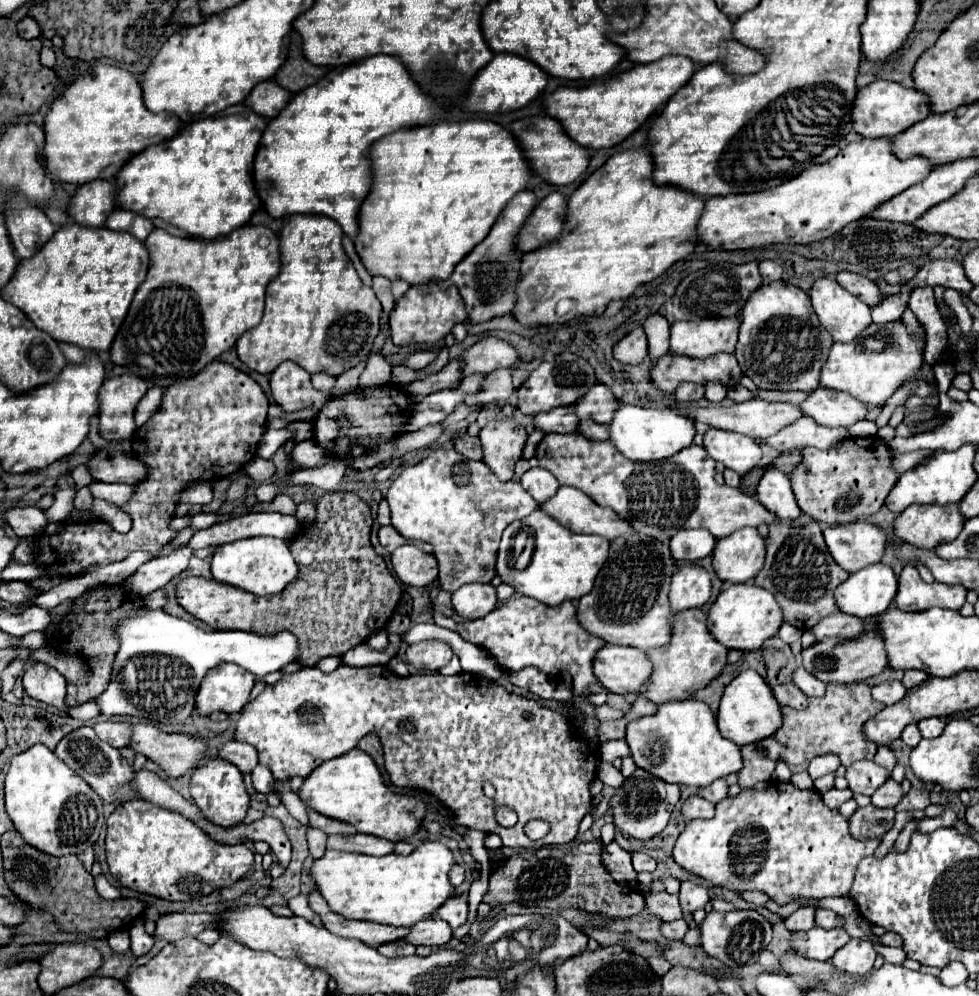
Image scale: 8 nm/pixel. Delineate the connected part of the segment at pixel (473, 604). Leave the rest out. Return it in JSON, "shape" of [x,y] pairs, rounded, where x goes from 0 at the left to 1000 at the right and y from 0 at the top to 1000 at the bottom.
{"shape":[[[473,586],[463,594],[461,606],[473,622],[493,620],[508,606],[506,590],[502,586]]]}

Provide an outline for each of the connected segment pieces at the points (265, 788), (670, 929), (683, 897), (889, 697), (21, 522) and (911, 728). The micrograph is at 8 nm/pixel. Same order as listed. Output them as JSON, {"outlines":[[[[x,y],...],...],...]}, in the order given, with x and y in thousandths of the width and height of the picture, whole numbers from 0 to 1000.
{"outlines":[[[[263,767],[263,769],[258,771],[258,775],[256,775],[256,781],[258,781],[258,791],[260,791],[263,795],[269,795],[269,797],[279,795],[279,787],[281,787],[281,783],[279,783],[277,773],[275,773],[273,769]]],[[[694,922],[689,926],[677,926],[677,938],[681,942],[685,942],[685,944],[698,944],[702,934],[704,934],[704,930],[702,930],[702,926],[698,922]]],[[[696,886],[694,906],[700,916],[710,916],[714,912],[720,912],[720,908],[726,904],[724,894],[720,890],[708,888],[708,886]]],[[[912,683],[912,685],[902,685],[892,689],[892,701],[902,705],[902,707],[914,707],[924,699],[926,691],[922,691],[922,685]]],[[[38,508],[11,510],[9,514],[5,514],[5,522],[19,540],[44,536],[44,532],[50,524],[48,514],[44,510],[38,510]]],[[[928,727],[924,733],[922,733],[922,737],[920,737],[920,743],[926,747],[926,749],[937,749],[939,747],[939,743],[941,743],[941,735],[939,735],[939,731],[937,731],[937,727]]]]}

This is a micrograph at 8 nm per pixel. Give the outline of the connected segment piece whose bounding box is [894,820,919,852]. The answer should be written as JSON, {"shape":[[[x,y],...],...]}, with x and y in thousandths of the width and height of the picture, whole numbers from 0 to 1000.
{"shape":[[[932,823],[919,835],[913,848],[916,855],[924,855],[926,853],[930,845],[930,837],[935,834],[937,827],[939,827],[939,823]]]}

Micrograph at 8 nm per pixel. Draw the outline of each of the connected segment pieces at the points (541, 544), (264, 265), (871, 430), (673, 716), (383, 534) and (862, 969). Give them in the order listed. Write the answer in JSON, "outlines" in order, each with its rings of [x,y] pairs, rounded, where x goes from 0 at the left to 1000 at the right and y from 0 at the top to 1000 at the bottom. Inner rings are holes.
{"outlines":[[[[553,512],[542,514],[540,518],[524,524],[516,534],[508,556],[508,578],[516,584],[526,588],[526,592],[534,598],[546,600],[559,608],[571,608],[575,602],[591,602],[598,598],[608,584],[608,578],[612,576],[614,568],[620,562],[622,554],[622,542],[614,538],[598,538],[587,536],[579,530],[575,530],[571,524],[567,524],[563,518],[559,518]],[[534,534],[540,534],[546,542],[546,550],[542,554],[540,566],[532,572],[526,570],[532,554],[534,554]]],[[[246,227],[242,229],[240,233],[232,235],[230,239],[220,239],[220,241],[203,241],[203,239],[183,239],[183,237],[175,237],[173,233],[164,231],[164,229],[158,229],[154,233],[154,237],[148,241],[148,247],[152,251],[152,259],[154,259],[154,265],[152,265],[152,273],[150,273],[150,279],[148,283],[140,289],[138,293],[138,299],[134,303],[134,309],[130,313],[130,319],[128,323],[124,325],[122,333],[120,333],[120,339],[115,341],[115,347],[113,347],[113,361],[117,365],[124,365],[128,367],[130,371],[134,371],[136,376],[144,378],[146,382],[152,384],[152,388],[164,388],[164,390],[171,390],[179,384],[185,384],[185,382],[191,382],[195,378],[199,378],[201,373],[207,371],[209,365],[218,363],[220,359],[224,359],[230,351],[234,351],[236,347],[240,347],[242,339],[252,333],[254,329],[263,327],[267,317],[269,317],[269,307],[271,307],[271,293],[273,293],[273,287],[277,281],[281,281],[281,277],[285,277],[285,271],[287,271],[287,253],[285,253],[285,239],[281,237],[281,233],[273,227]]],[[[877,422],[877,424],[873,424],[871,428],[865,430],[865,434],[869,438],[894,438],[896,432],[898,432],[896,426],[894,424],[888,424],[888,422]]],[[[714,703],[675,707],[671,717],[642,725],[638,743],[653,771],[663,773],[675,783],[698,789],[718,791],[730,781],[755,775],[759,769],[755,749],[734,737],[728,715]]],[[[389,528],[387,530],[387,544],[395,554],[401,554],[403,550],[412,548],[416,542],[401,528]]],[[[871,942],[861,952],[857,952],[849,964],[857,974],[882,980],[892,974],[894,962],[896,962],[896,956],[888,944]]]]}

